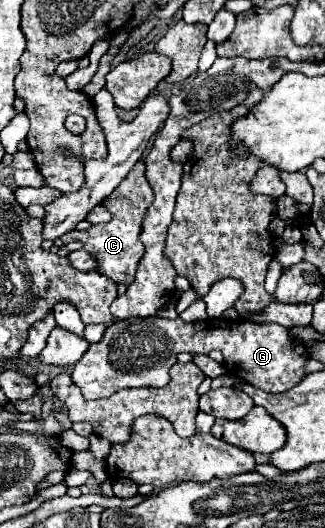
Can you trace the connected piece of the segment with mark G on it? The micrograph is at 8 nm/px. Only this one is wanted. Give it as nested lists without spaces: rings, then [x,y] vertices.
[[[158,316],[132,318],[112,322],[102,340],[90,344],[88,352],[74,364],[72,380],[82,390],[86,400],[108,398],[122,388],[138,386],[166,386],[168,370],[180,352],[212,352],[220,350],[228,374],[242,382],[250,382],[266,392],[286,392],[304,378],[304,364],[308,360],[304,344],[290,338],[290,332],[274,322],[252,322],[212,318],[202,322],[184,322],[182,318],[166,320]]]

